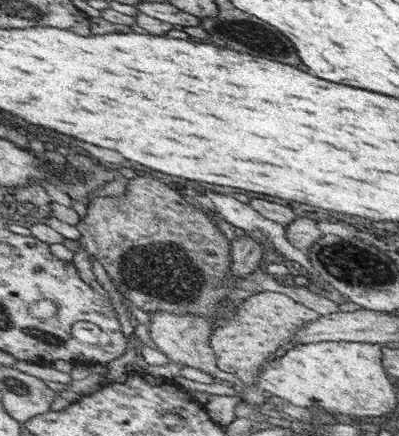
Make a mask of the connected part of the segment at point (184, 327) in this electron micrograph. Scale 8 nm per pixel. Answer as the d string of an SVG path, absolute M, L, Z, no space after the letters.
M154 312L150 316L152 324L145 330L151 336L157 349L172 362L183 362L185 366L204 371L213 378L219 378L229 385L247 386L244 381L235 375L218 369L216 354L209 344L212 324L205 318L189 316L188 314L171 314L170 312Z

